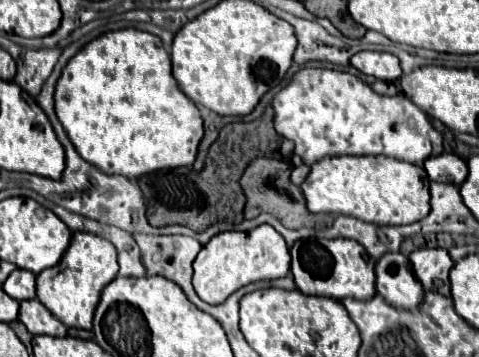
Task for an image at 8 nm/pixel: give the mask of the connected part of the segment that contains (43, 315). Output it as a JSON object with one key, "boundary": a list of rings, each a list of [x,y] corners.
{"boundary":[[[21,301],[19,305],[19,321],[27,327],[31,335],[53,335],[53,337],[65,337],[67,327],[59,323],[55,315],[51,315],[49,309],[41,305],[41,301]]]}

